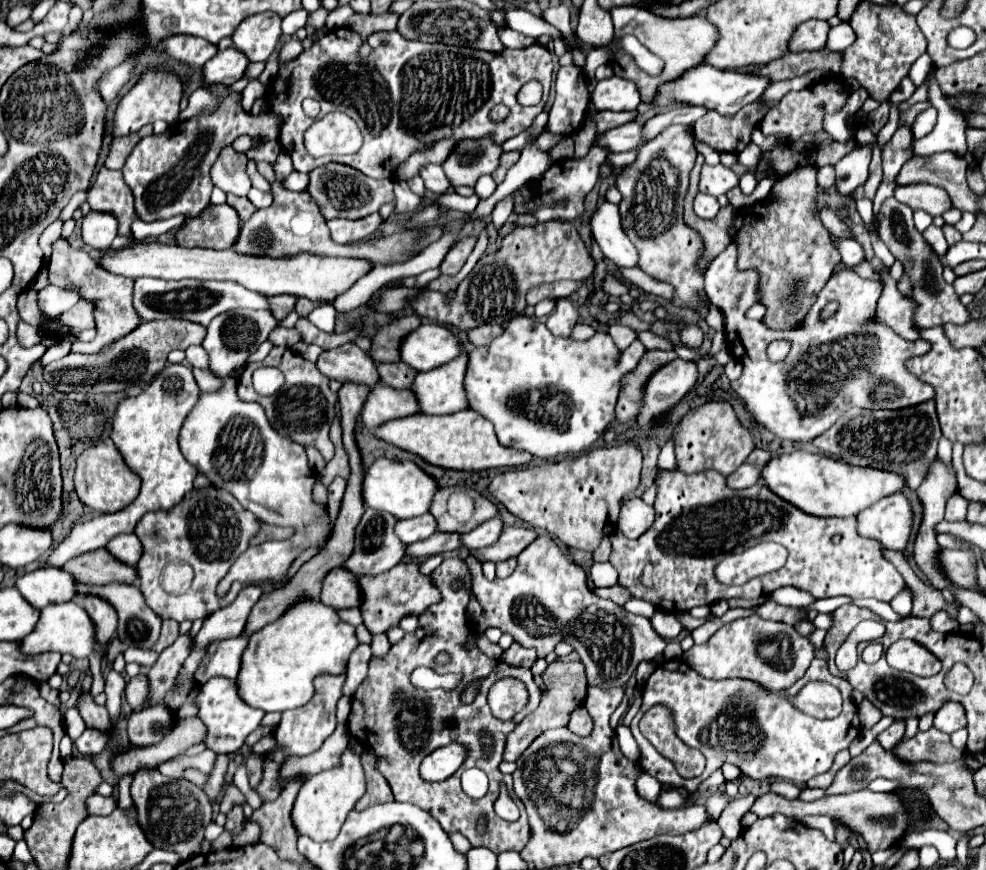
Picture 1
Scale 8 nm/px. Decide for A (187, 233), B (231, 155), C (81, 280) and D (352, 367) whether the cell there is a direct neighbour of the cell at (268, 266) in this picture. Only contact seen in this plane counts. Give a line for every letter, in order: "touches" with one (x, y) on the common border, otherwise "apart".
A: touches (203, 247)
B: apart
C: touches (114, 273)
D: apart

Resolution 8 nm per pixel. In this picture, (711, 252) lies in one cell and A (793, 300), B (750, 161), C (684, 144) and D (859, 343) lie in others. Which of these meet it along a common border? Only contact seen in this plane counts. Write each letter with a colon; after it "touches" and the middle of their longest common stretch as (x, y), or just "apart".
A: touches (730, 226)
B: apart
C: touches (697, 233)
D: touches (716, 257)

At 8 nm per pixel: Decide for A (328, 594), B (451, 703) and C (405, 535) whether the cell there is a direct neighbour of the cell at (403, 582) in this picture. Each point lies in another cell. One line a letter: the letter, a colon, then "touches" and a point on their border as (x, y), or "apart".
A: touches (360, 593)
B: touches (438, 590)
C: apart

